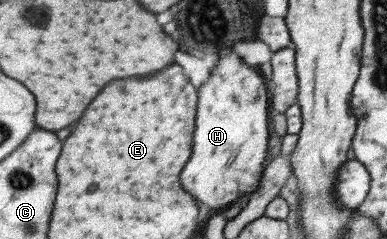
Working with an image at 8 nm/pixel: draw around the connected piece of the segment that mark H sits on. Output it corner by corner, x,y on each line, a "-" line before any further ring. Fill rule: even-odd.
231,48
219,49
219,61
215,70
209,74
209,80
199,88
199,106
193,138
193,154
181,172
181,186
193,194
193,198
206,204
213,213
227,209
243,196
255,194
259,189
259,180
264,173
269,150
270,110
267,88
258,68
251,68
233,52

